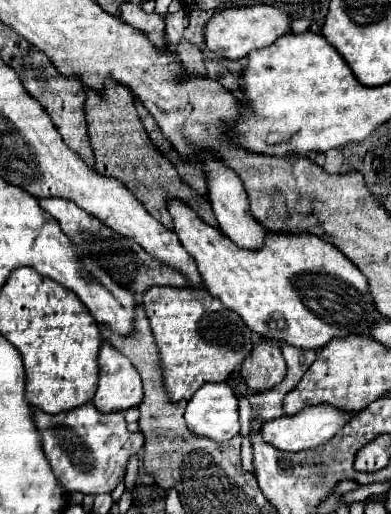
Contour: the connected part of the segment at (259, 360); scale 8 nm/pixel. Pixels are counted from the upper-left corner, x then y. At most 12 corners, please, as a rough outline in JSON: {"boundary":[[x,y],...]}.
{"boundary":[[259,343],[243,363],[241,375],[261,393],[285,377],[277,343]]}

